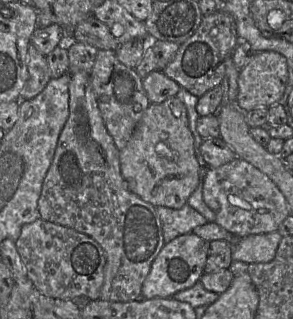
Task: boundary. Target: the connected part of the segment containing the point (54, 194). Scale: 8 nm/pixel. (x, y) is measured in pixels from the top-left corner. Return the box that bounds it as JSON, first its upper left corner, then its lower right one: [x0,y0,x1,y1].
[38,73,166,302]

